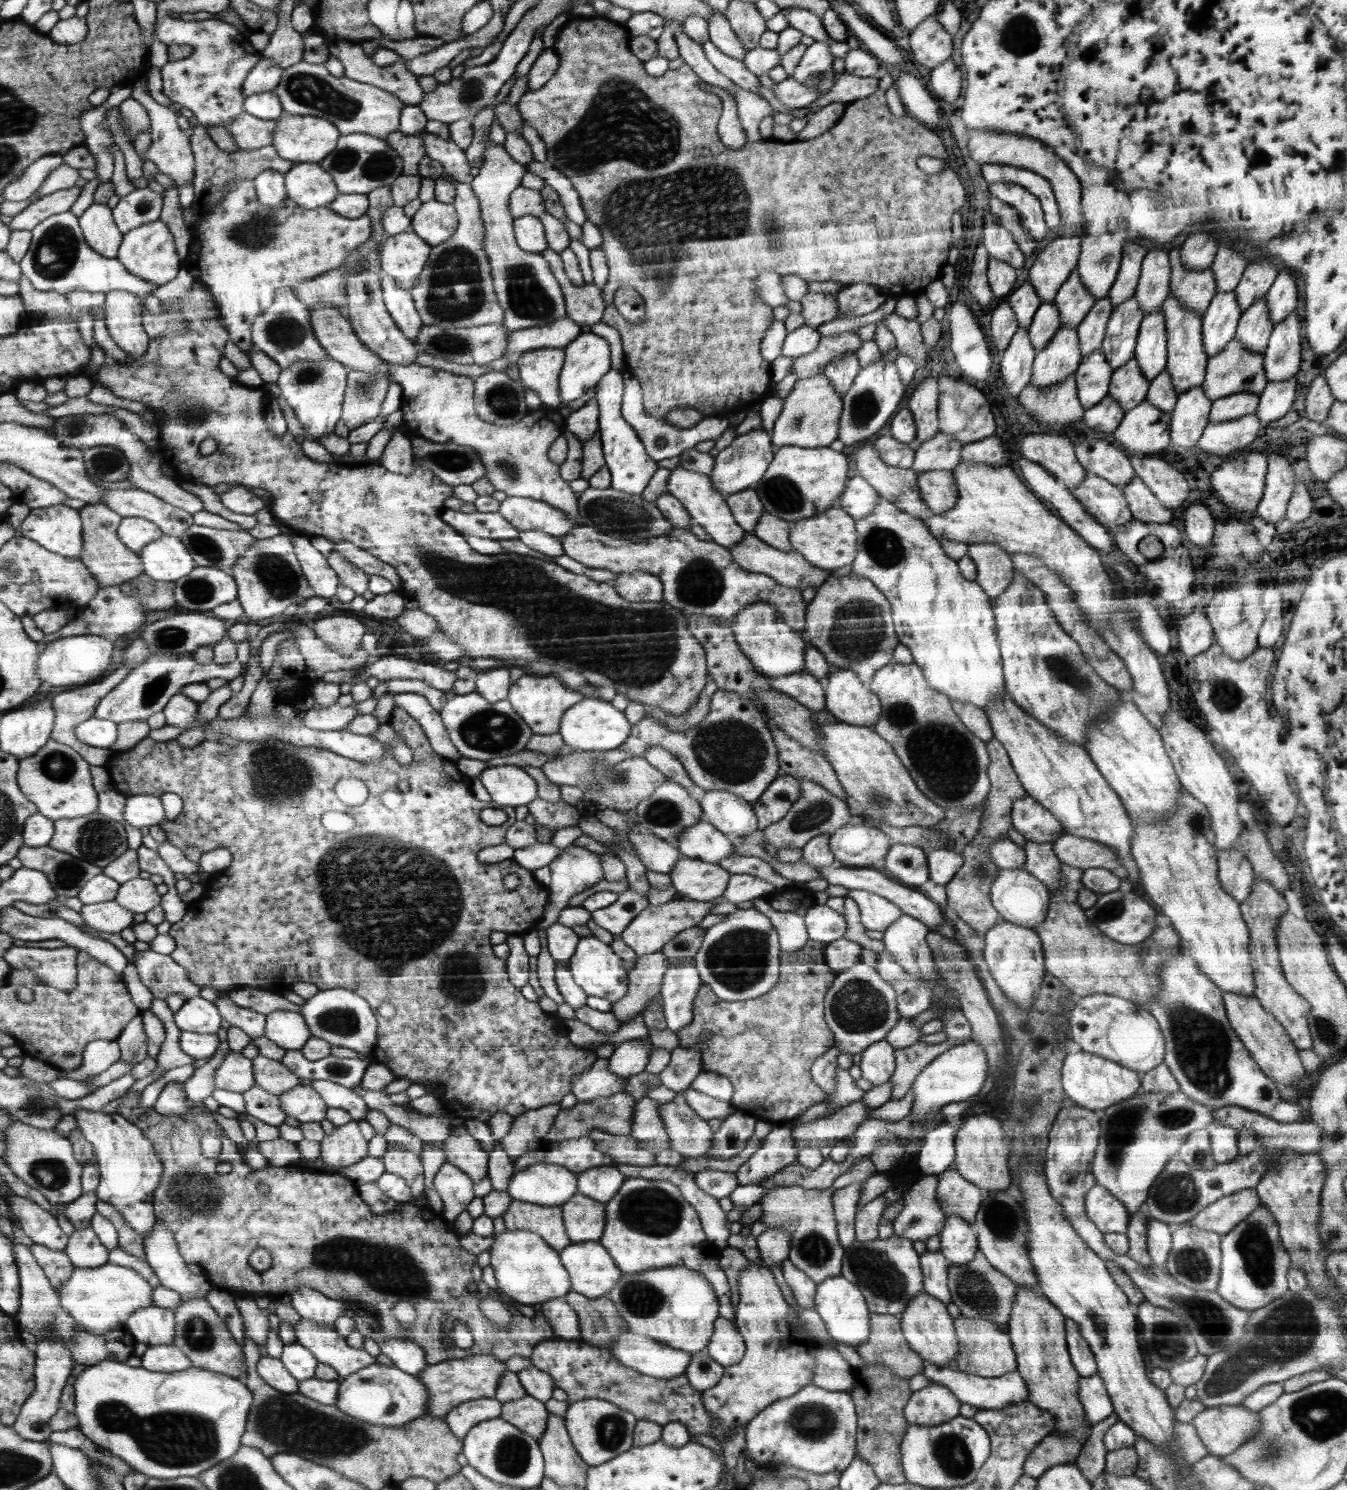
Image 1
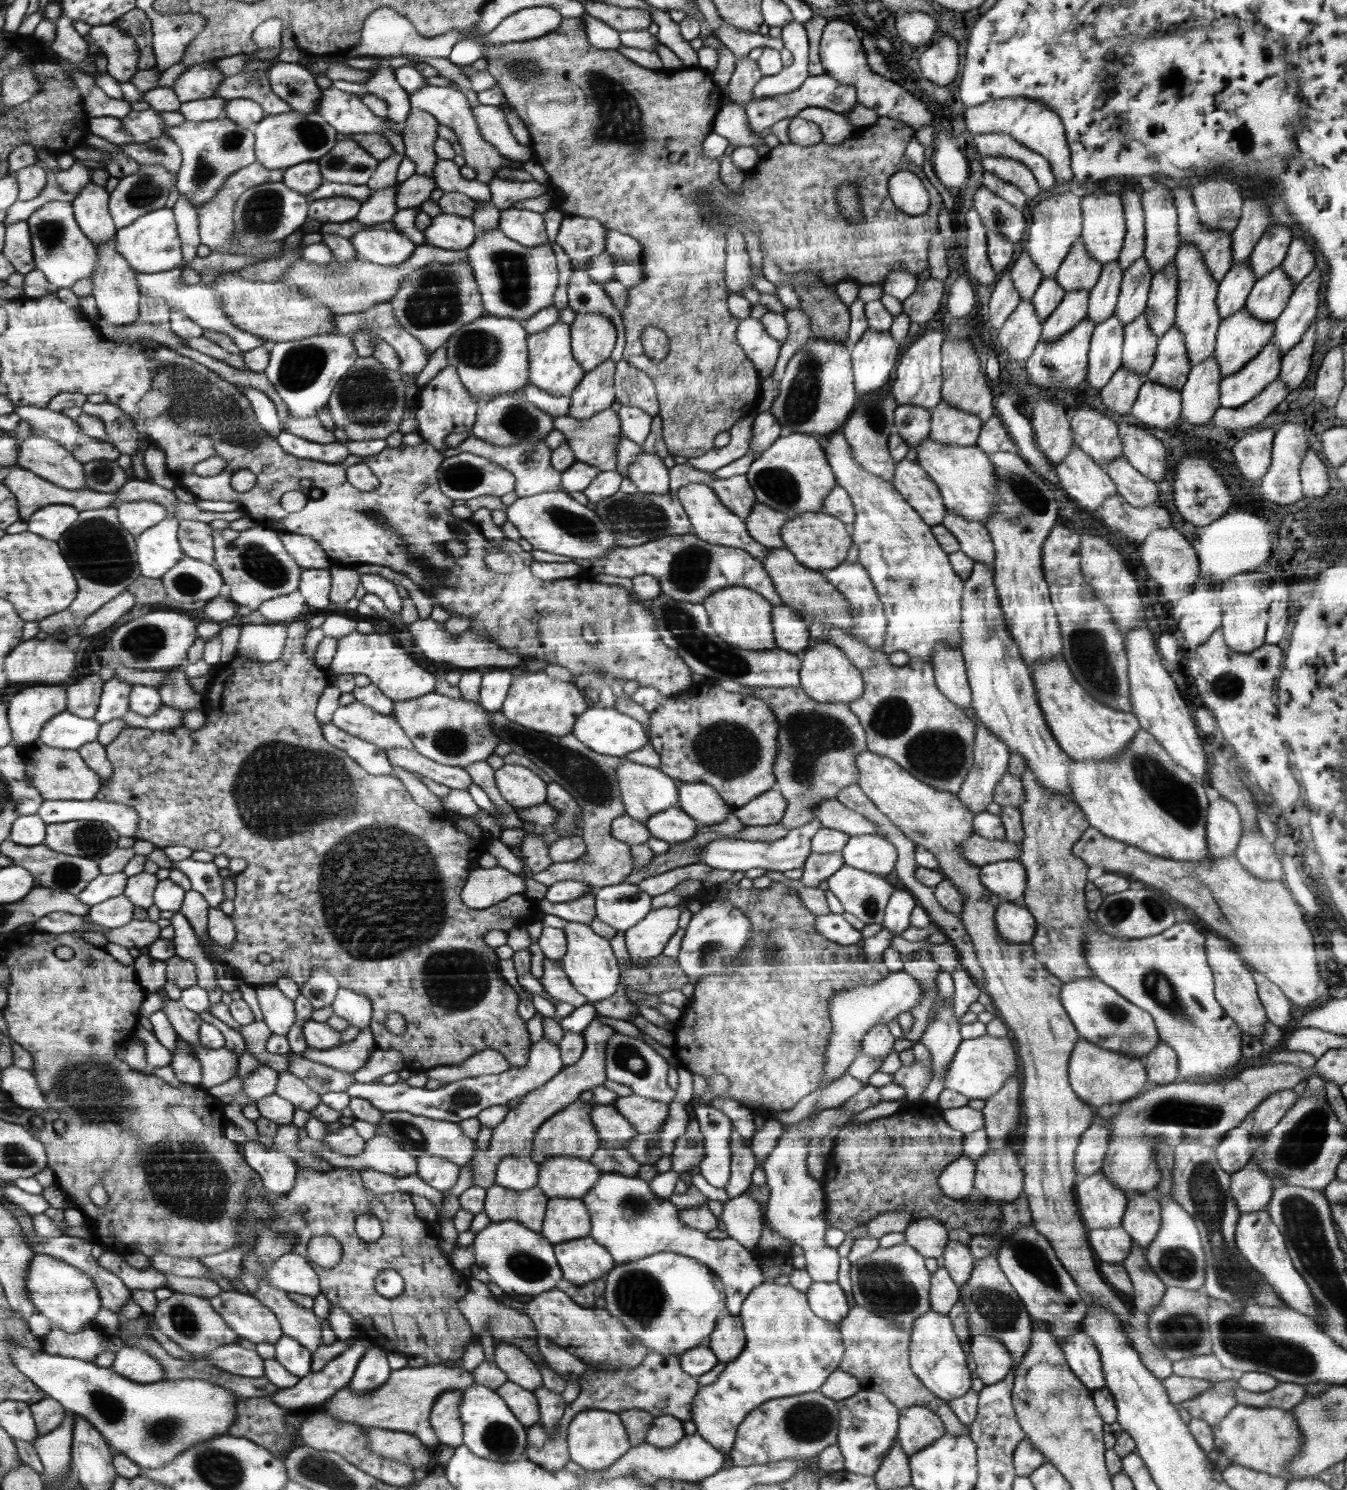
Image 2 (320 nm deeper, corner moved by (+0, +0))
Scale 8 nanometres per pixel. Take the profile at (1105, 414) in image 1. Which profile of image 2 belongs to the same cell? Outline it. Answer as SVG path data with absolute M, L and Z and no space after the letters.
M1121 367L1100 391L1102 402L1114 412L1129 413L1144 382L1147 382L1145 375Z

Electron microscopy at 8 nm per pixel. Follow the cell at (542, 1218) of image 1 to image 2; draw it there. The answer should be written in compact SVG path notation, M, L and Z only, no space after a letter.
M496 1184L486 1188L484 1212L494 1222L515 1220L542 1234L550 1198L539 1186L515 1191Z

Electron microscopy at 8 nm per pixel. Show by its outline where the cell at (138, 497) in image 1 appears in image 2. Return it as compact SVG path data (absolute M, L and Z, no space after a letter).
M33 435L24 439L19 466L70 490L88 490L83 464L56 440Z

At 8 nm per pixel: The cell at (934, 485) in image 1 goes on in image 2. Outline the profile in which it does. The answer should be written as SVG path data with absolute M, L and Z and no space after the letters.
M911 448L907 455L897 462L894 479L891 480L891 483L906 498L908 505L911 505L916 510L916 513L923 517L924 521L935 527L937 524L942 523L947 516L946 502L944 502L938 484L931 479L930 473L920 465L917 458L915 449Z

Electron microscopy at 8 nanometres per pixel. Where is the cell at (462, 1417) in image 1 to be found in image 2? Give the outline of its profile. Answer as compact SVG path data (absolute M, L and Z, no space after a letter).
M462 1391L444 1392L431 1412L431 1427L435 1429L439 1443L456 1448L463 1444L463 1426L459 1415Z

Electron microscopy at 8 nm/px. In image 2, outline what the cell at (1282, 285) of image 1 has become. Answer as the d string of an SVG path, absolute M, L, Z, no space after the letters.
M1293 237L1281 266L1294 286L1304 280L1315 267L1312 245L1300 237Z

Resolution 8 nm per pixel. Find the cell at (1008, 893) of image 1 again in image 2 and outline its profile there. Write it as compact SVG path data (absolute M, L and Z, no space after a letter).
M1016 859L985 865L980 880L1003 902L1022 903L1027 884L1024 866Z

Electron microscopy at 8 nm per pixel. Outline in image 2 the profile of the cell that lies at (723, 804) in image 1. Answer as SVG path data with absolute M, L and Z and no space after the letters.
M683 783L679 788L678 807L700 825L722 823L734 812L717 789L706 783Z

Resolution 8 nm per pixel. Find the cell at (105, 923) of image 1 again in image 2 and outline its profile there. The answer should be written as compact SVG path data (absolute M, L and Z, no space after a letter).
M123 894L114 896L114 898L108 898L108 900L92 906L87 915L94 923L101 926L118 928L133 920L134 910L135 907L132 902L125 898Z

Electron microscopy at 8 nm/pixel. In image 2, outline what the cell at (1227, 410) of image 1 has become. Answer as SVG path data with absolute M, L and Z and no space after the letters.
M1272 337L1262 352L1238 372L1223 378L1219 403L1222 408L1236 408L1258 396L1270 382L1278 379L1281 369L1280 349Z

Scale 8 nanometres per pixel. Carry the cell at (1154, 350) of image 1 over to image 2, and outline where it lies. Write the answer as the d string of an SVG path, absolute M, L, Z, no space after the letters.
M1175 260L1153 275L1144 310L1148 326L1156 335L1157 342L1175 324L1179 278Z

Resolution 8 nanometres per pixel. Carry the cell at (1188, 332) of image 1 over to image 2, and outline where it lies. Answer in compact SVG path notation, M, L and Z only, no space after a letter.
M1181 243L1175 254L1175 265L1179 291L1174 325L1180 329L1183 336L1188 364L1190 368L1194 368L1196 364L1212 358L1215 352L1217 332L1222 319L1216 306L1218 283L1209 273L1201 252L1192 243Z

